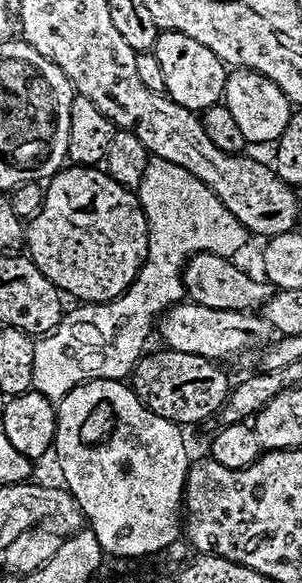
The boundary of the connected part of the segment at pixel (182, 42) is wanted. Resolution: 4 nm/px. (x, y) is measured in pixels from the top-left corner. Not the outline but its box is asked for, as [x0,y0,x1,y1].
[153,30,228,114]

